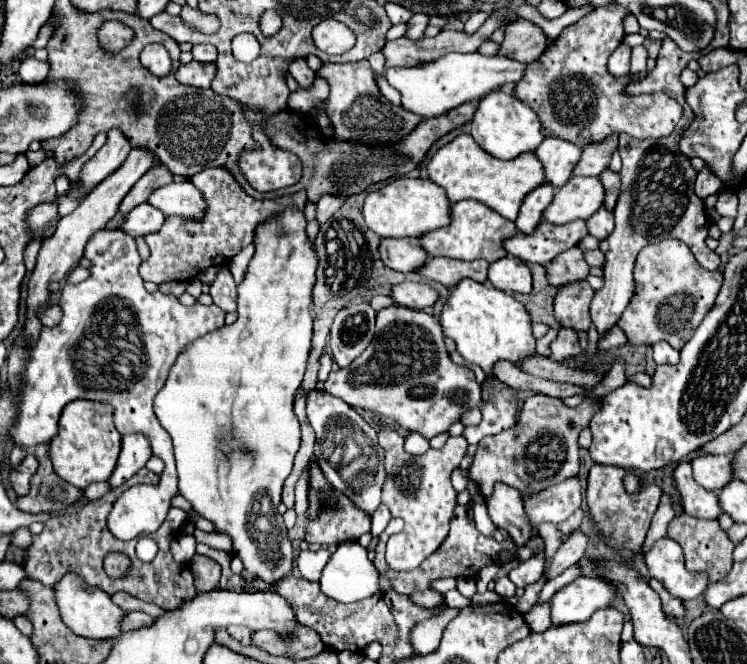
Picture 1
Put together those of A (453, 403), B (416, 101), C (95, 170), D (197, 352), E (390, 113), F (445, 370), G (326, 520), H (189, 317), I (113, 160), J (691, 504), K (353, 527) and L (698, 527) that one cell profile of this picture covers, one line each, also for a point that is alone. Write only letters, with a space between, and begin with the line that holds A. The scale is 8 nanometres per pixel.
A F
B
C I
D
E
G K
H
J
L

